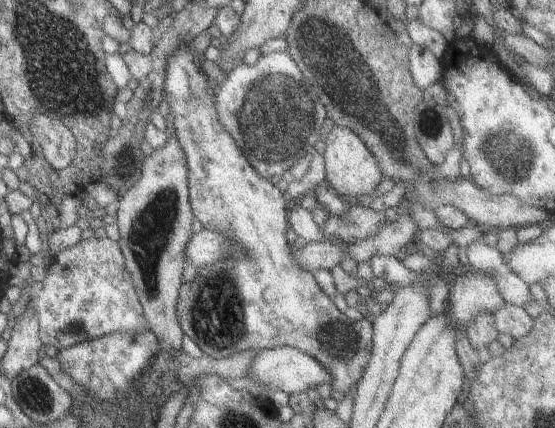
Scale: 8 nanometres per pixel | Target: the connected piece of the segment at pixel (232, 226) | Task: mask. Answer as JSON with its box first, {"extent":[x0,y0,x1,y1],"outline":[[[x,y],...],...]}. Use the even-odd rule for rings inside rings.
{"extent":[163,44,373,403],"outline":[[[188,44],[175,48],[172,55],[166,61],[165,74],[163,79],[163,96],[166,96],[167,103],[169,106],[169,113],[172,115],[172,127],[174,127],[174,137],[178,140],[180,147],[182,148],[186,163],[187,163],[187,192],[189,195],[189,206],[193,219],[200,221],[200,225],[204,229],[212,230],[217,232],[225,240],[233,246],[233,249],[241,256],[222,256],[212,263],[202,266],[198,270],[198,275],[190,283],[183,283],[180,286],[177,302],[175,303],[175,312],[177,315],[177,322],[184,335],[187,335],[196,345],[201,349],[203,354],[215,357],[223,358],[232,355],[233,353],[241,352],[242,350],[253,349],[255,351],[275,348],[278,346],[290,346],[304,353],[307,353],[310,357],[313,357],[316,361],[319,361],[327,370],[330,376],[331,385],[331,397],[338,403],[342,401],[345,393],[350,389],[354,388],[356,382],[359,380],[361,373],[363,372],[364,366],[369,360],[370,351],[370,340],[373,334],[371,323],[365,318],[360,320],[352,321],[338,309],[332,303],[332,300],[320,290],[320,287],[316,284],[316,280],[310,272],[303,267],[293,258],[291,249],[289,248],[288,242],[286,242],[287,227],[287,213],[286,205],[282,199],[281,192],[276,188],[275,181],[264,179],[260,177],[260,174],[252,169],[251,165],[248,165],[244,154],[240,153],[238,146],[235,141],[224,131],[224,128],[220,125],[218,118],[216,117],[216,110],[214,109],[214,100],[212,87],[207,79],[207,76],[202,70],[202,55],[193,55],[189,49]]]}

